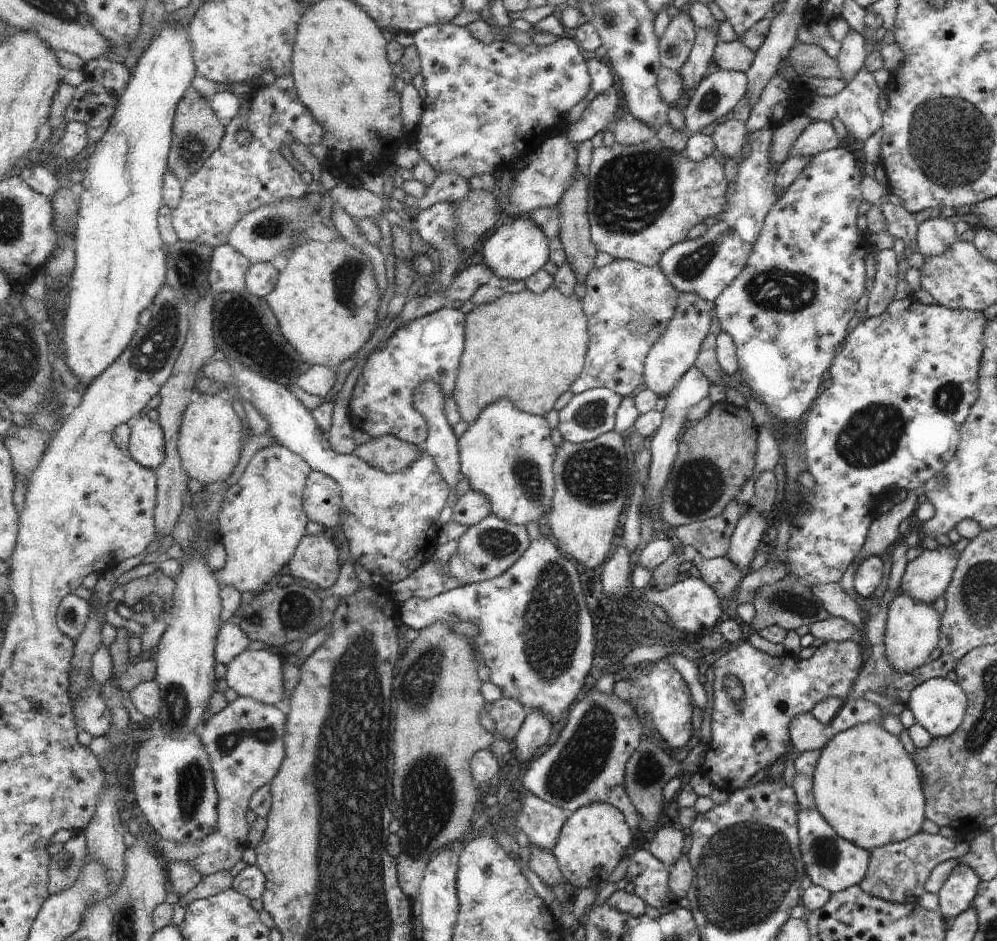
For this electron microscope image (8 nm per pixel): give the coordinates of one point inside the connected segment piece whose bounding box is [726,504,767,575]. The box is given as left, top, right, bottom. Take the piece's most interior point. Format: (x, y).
(750, 528)

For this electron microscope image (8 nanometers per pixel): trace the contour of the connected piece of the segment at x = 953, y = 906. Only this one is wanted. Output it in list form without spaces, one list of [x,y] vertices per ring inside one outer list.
[[[958,864],[938,891],[939,912],[947,922],[951,922],[973,906],[976,889],[980,884],[977,874],[966,864]]]

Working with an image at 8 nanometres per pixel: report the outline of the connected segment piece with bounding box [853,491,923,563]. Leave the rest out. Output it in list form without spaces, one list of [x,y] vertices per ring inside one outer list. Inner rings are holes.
[[[908,491],[907,497],[900,504],[887,507],[880,514],[877,514],[868,528],[868,538],[864,542],[858,555],[853,562],[859,562],[871,555],[882,554],[886,548],[890,548],[898,540],[898,526],[902,524],[902,520],[911,517],[912,512],[923,507],[921,491]]]

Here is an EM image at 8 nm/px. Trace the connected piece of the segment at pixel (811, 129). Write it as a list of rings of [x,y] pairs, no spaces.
[[[817,121],[809,124],[794,146],[788,152],[790,156],[802,156],[802,158],[810,158],[818,153],[838,147],[840,138],[836,134],[836,130],[826,121]]]

